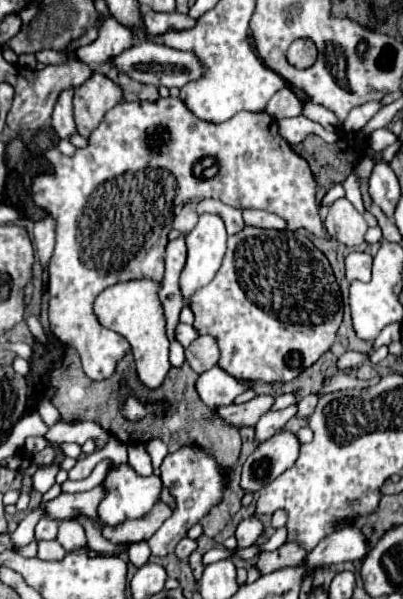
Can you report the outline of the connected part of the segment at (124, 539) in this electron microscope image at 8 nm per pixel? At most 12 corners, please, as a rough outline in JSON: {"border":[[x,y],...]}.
{"border":[[161,499],[139,519],[101,527],[101,535],[117,545],[147,541],[165,519],[169,505]]}

